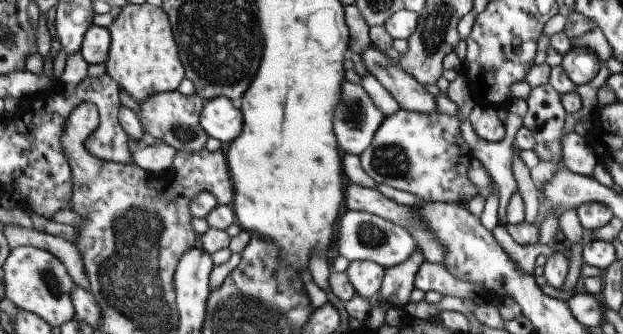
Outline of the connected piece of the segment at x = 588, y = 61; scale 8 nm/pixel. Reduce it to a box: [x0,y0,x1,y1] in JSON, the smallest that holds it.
[559,46,602,86]

